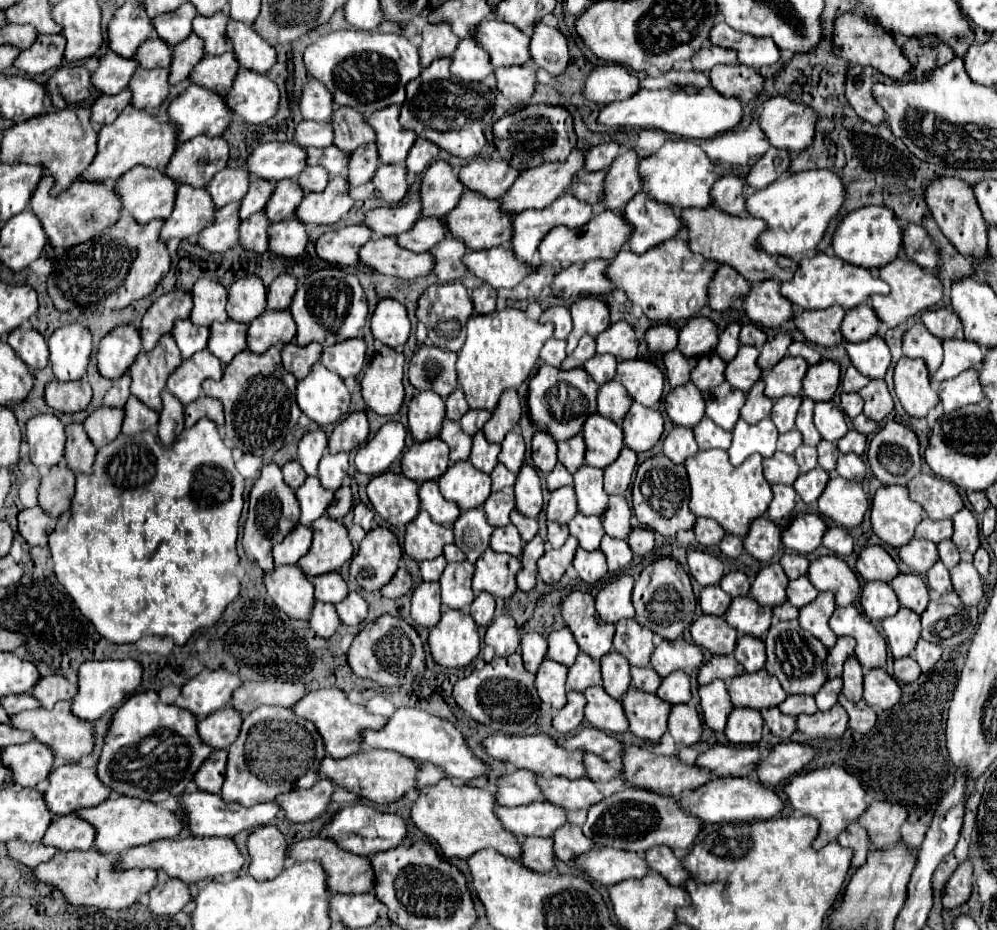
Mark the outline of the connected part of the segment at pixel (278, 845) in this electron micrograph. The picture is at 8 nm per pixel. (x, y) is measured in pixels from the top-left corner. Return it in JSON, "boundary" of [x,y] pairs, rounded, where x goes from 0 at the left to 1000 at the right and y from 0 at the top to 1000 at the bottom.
{"boundary":[[[266,887],[256,891],[248,900],[248,913],[250,913],[250,941],[258,947],[270,947],[276,945],[288,924],[288,906],[278,889]]]}

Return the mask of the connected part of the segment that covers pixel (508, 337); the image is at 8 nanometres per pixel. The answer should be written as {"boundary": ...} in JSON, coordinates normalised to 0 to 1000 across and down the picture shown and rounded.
{"boundary":[[[505,332],[492,339],[474,339],[468,347],[468,367],[460,377],[458,403],[460,414],[464,416],[466,429],[472,440],[494,442],[501,433],[501,427],[509,418],[519,418],[537,397],[541,377],[547,371],[547,365],[555,362],[555,349],[543,349],[533,345],[521,332]]]}

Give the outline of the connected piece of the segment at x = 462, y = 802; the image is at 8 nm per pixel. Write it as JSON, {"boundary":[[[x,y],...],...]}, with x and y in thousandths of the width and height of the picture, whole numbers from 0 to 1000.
{"boundary":[[[446,835],[438,844],[424,846],[420,851],[420,857],[414,863],[410,878],[426,900],[440,909],[440,915],[446,924],[468,924],[470,919],[486,911],[492,911],[503,919],[519,924],[523,922],[523,906],[517,898],[509,896],[498,883],[494,874],[496,866],[498,863],[494,853],[470,846],[466,842],[454,842],[450,835]]]}

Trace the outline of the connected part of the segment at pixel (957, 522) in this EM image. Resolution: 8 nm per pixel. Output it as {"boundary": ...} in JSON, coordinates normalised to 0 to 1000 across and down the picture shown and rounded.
{"boundary":[[[964,547],[958,556],[956,556],[956,584],[962,588],[964,595],[968,595],[970,599],[976,597],[982,590],[982,567],[980,567],[980,558],[972,547]]]}

